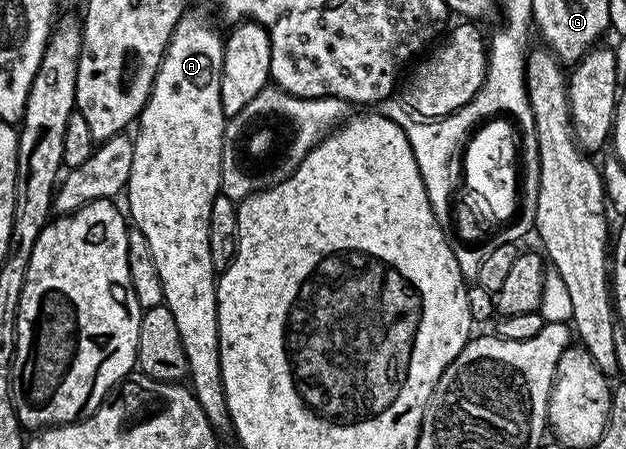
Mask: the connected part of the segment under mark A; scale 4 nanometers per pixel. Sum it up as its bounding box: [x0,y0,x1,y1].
[126,16,229,432]

